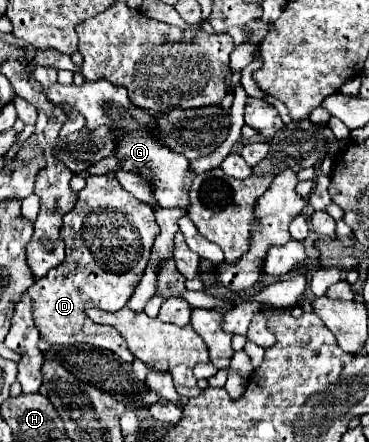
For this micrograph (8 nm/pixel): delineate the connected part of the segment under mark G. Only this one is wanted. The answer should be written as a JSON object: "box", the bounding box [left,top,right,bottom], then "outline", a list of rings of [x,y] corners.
{"box":[44,79,194,211],"outline":[[[98,79],[98,81],[84,81],[82,85],[60,85],[54,83],[50,89],[44,89],[46,97],[54,101],[54,105],[64,107],[70,105],[74,107],[80,115],[86,119],[86,127],[90,131],[98,129],[100,125],[108,125],[116,133],[116,149],[114,157],[120,163],[120,169],[128,173],[136,173],[144,177],[154,193],[154,199],[162,207],[178,207],[188,211],[190,207],[190,187],[194,179],[194,171],[190,169],[190,161],[184,155],[178,155],[164,143],[156,139],[156,133],[148,125],[156,125],[156,117],[150,115],[146,109],[134,107],[132,101],[128,99],[128,93],[124,87],[112,85],[108,79]]]}

